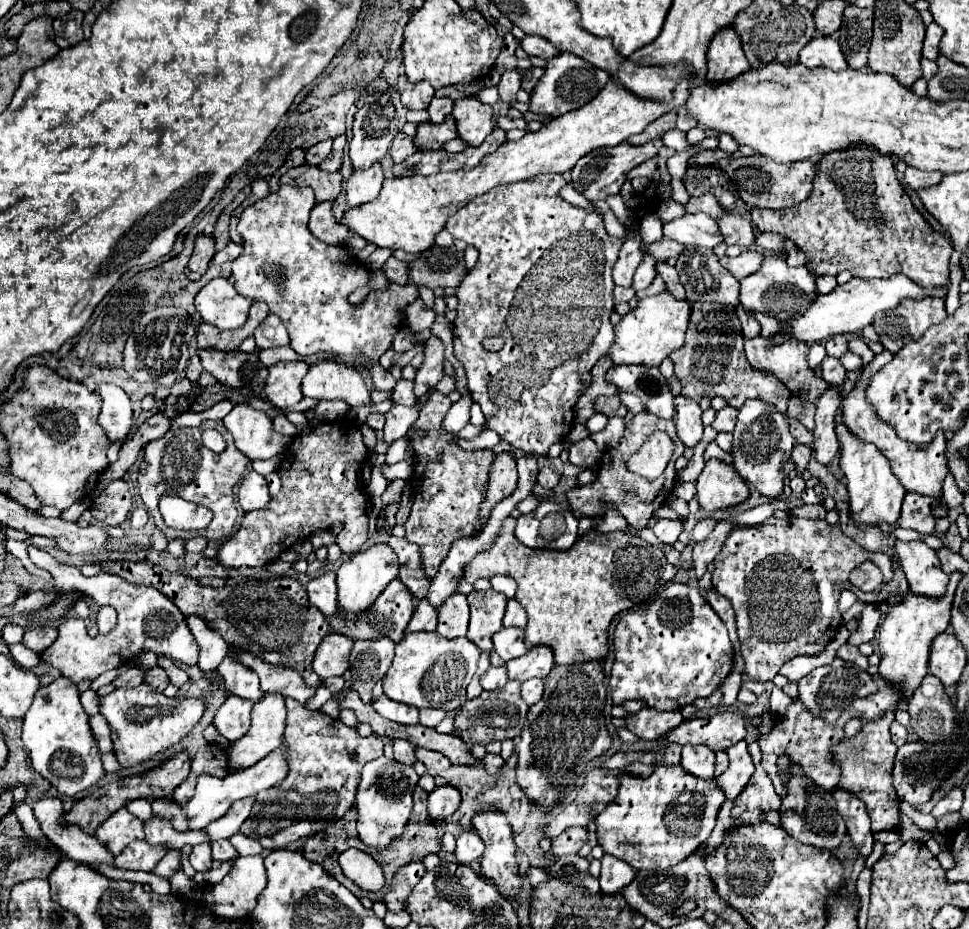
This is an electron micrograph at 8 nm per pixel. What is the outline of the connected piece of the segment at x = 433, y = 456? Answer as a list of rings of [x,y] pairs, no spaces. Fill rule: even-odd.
[[[434,392],[420,410],[418,418],[418,428],[426,430],[426,436],[412,440],[418,462],[414,464],[414,474],[410,478],[412,510],[404,528],[406,538],[420,546],[422,570],[426,578],[434,578],[446,558],[446,550],[450,550],[450,542],[466,538],[470,536],[470,530],[474,530],[474,514],[478,514],[478,502],[486,498],[488,472],[494,460],[490,450],[462,450],[456,446],[456,438],[440,428],[450,406],[452,402],[444,394]]]

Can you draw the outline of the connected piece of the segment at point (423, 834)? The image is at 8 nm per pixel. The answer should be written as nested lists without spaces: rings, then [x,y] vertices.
[[[410,824],[406,828],[406,834],[394,842],[394,846],[390,846],[390,850],[371,850],[371,855],[376,858],[380,866],[384,866],[385,883],[382,890],[377,893],[368,892],[368,896],[364,891],[353,882],[345,886],[358,899],[369,898],[372,901],[382,901],[386,893],[390,889],[392,877],[395,871],[402,866],[406,866],[408,862],[418,862],[422,858],[426,858],[428,854],[438,854],[440,852],[440,838],[438,838],[438,828],[432,824]]]

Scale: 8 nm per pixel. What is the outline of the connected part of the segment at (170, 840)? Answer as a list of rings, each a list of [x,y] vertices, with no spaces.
[[[152,818],[148,824],[144,824],[144,832],[150,846],[164,846],[166,850],[180,850],[182,846],[196,846],[206,842],[206,836],[200,834],[200,830],[194,834],[182,834],[176,832],[168,820],[160,818]]]

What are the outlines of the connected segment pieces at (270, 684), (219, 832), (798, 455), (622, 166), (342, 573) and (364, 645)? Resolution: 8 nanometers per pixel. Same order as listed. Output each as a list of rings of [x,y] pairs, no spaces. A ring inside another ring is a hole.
[[[238,654],[240,664],[254,670],[260,678],[260,686],[264,692],[280,692],[304,704],[308,700],[308,684],[302,676],[286,666],[270,666],[266,662],[258,662],[252,654]]]
[[[244,798],[240,802],[234,802],[230,806],[230,810],[218,818],[216,822],[208,824],[204,828],[204,832],[208,834],[210,842],[216,842],[216,840],[222,840],[222,838],[232,838],[236,832],[240,832],[240,826],[244,824],[244,820],[248,818],[250,814],[250,808],[254,804],[254,798]]]
[[[798,444],[798,446],[792,450],[792,460],[794,460],[794,463],[797,466],[797,475],[802,476],[810,460],[810,448]]]
[[[656,138],[654,142],[646,142],[642,146],[632,146],[628,142],[622,142],[614,148],[596,148],[592,152],[588,152],[586,156],[582,156],[578,160],[578,164],[572,168],[572,186],[582,192],[588,200],[604,200],[610,194],[618,194],[624,180],[626,180],[626,172],[630,172],[632,168],[640,166],[642,162],[654,158],[658,154],[658,150],[662,148],[662,138]]]
[[[372,544],[356,556],[346,558],[338,568],[338,606],[344,612],[362,612],[374,604],[374,598],[382,594],[390,580],[398,576],[398,558],[388,544]]]
[[[390,638],[380,640],[358,640],[354,642],[350,654],[350,672],[352,672],[352,690],[356,690],[364,700],[372,702],[372,688],[378,678],[386,676],[392,658],[394,642]]]

